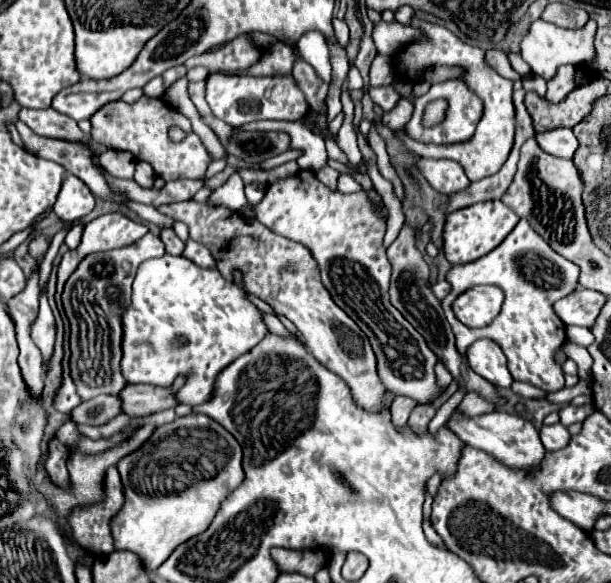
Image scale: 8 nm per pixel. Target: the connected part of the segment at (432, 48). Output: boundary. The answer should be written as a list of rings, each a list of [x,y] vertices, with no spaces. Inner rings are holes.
[[[413,18],[413,26],[419,26],[427,34],[427,38],[409,42],[405,46],[405,50],[401,54],[397,54],[397,58],[393,60],[395,78],[415,82],[419,78],[419,74],[423,72],[423,66],[439,66],[439,64],[443,64],[443,66],[463,66],[467,70],[465,72],[465,82],[469,84],[469,88],[473,88],[473,92],[477,92],[477,96],[483,100],[485,108],[483,108],[483,116],[477,124],[473,140],[467,140],[463,144],[443,144],[443,146],[417,144],[415,140],[409,140],[403,130],[397,132],[399,138],[405,142],[405,146],[409,150],[417,152],[423,158],[447,158],[447,160],[459,162],[471,182],[491,176],[493,172],[497,172],[497,168],[501,168],[501,164],[505,162],[505,156],[509,154],[509,150],[513,146],[513,132],[515,132],[515,124],[513,124],[515,108],[513,108],[513,102],[511,102],[513,82],[499,76],[493,68],[489,68],[485,64],[485,52],[481,48],[473,48],[473,46],[463,44],[459,38],[455,38],[443,26],[429,24],[429,22],[419,22],[417,18]]]

